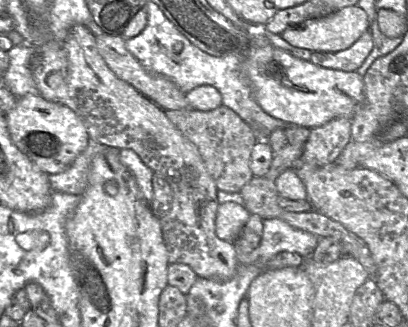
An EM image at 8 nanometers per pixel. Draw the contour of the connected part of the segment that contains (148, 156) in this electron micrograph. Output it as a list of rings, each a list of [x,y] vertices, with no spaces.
[[[81,24],[73,26],[64,40],[64,48],[67,52],[68,69],[67,95],[62,104],[69,107],[82,120],[91,141],[118,149],[133,150],[145,165],[154,173],[161,174],[171,186],[173,194],[171,208],[160,221],[169,263],[186,264],[202,278],[220,281],[232,278],[239,264],[236,251],[232,243],[216,235],[218,189],[197,147],[175,127],[163,109],[110,70],[97,49],[95,36],[86,26]]]

